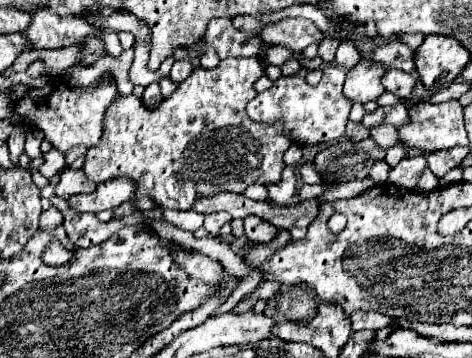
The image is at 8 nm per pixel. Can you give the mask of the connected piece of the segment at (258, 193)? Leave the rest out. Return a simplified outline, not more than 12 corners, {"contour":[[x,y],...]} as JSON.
{"contour":[[250,184],[244,196],[266,200],[268,190],[262,184]]}

